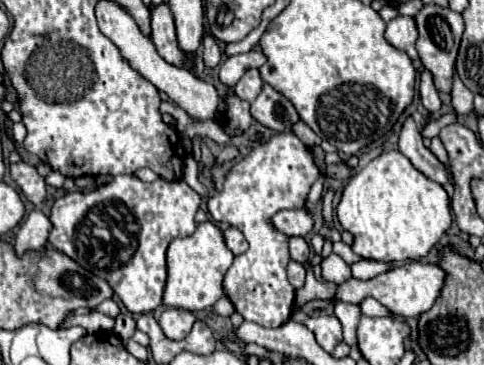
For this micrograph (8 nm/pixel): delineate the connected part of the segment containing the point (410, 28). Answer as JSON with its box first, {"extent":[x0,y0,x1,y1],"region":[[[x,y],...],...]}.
{"extent":[385,17,419,61],"region":[[[395,17],[387,23],[385,39],[399,51],[405,51],[413,61],[419,59],[415,51],[415,41],[417,41],[417,27],[413,17]]]}

